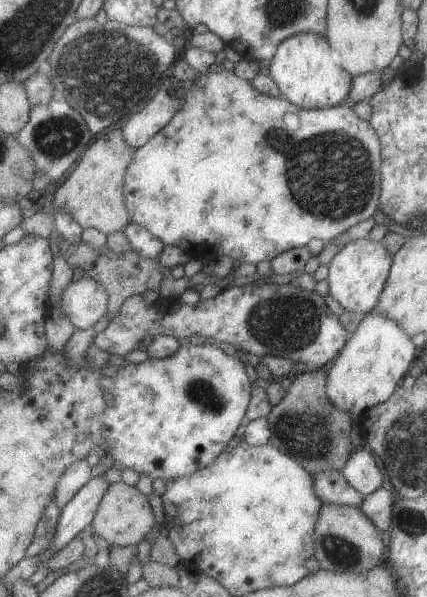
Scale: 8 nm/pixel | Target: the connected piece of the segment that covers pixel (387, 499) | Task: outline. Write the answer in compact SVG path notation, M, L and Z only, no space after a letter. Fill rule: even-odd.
M380 487L376 492L363 496L359 507L374 522L376 528L387 535L391 528L394 504L394 496L391 492Z

